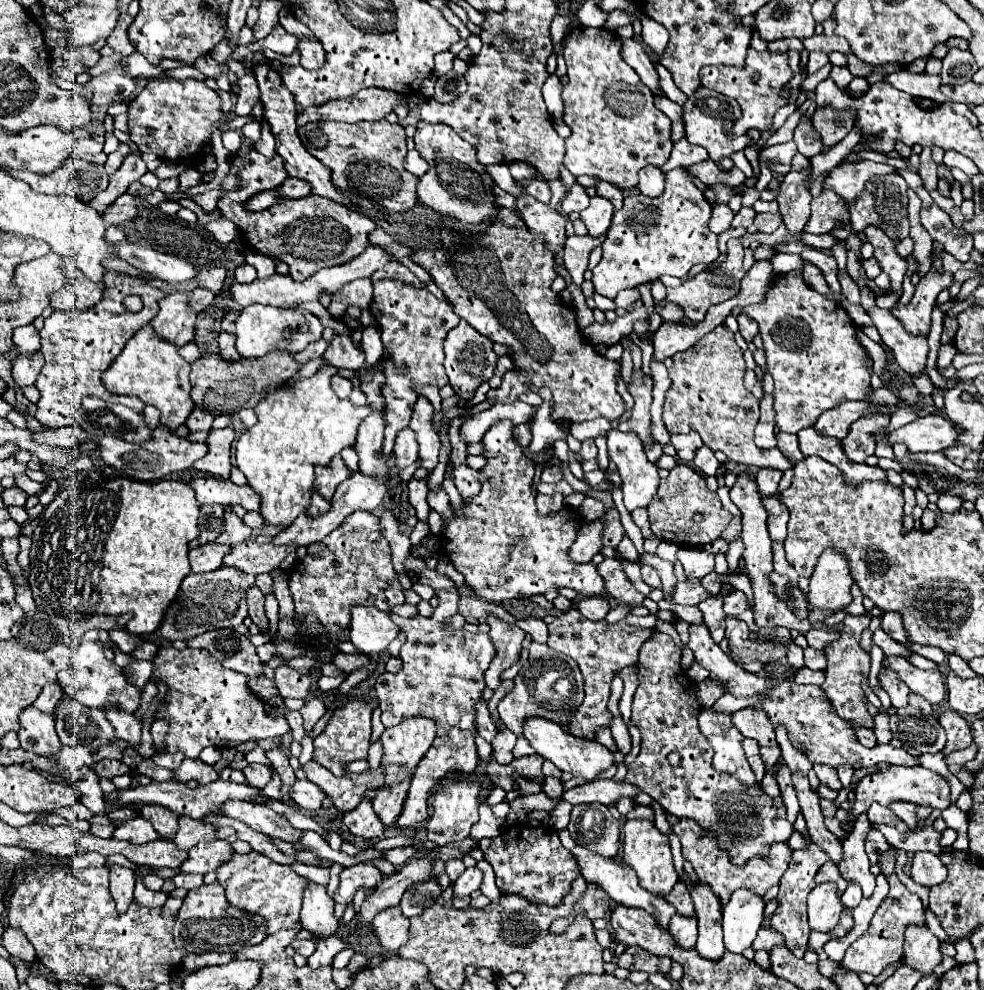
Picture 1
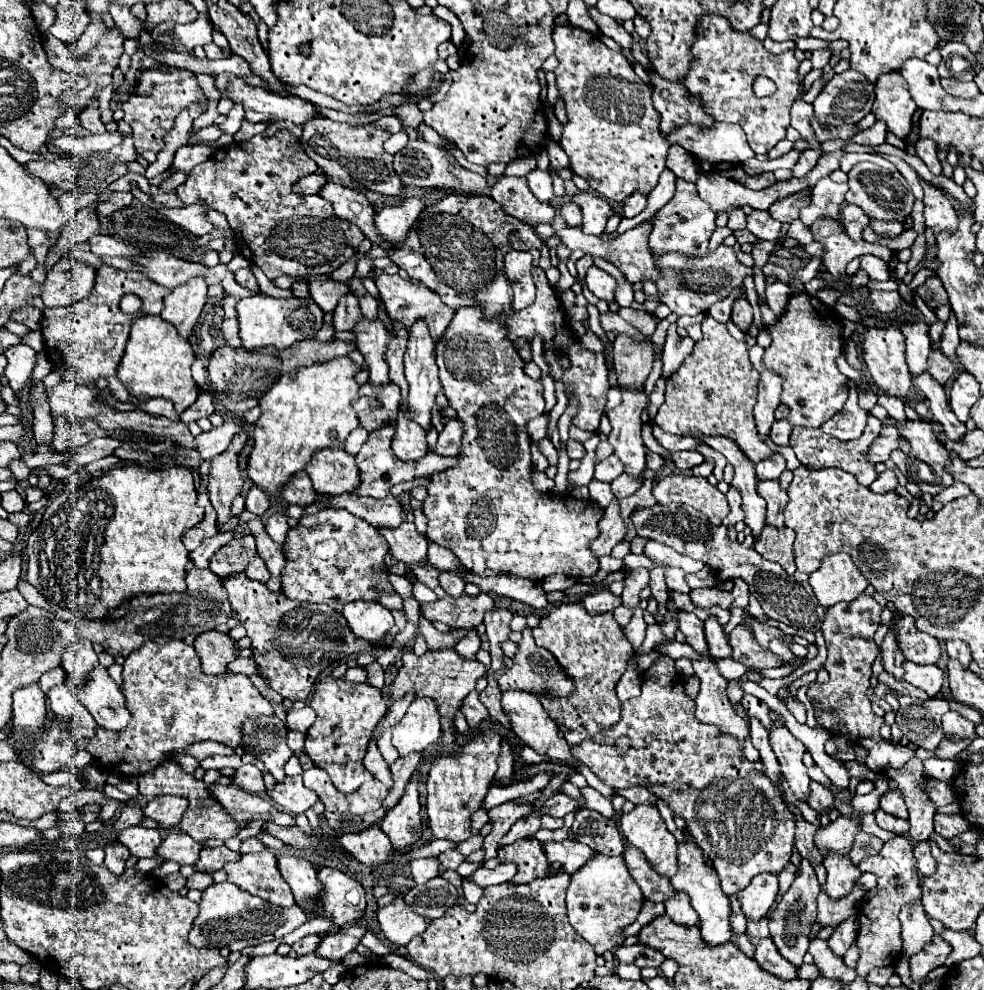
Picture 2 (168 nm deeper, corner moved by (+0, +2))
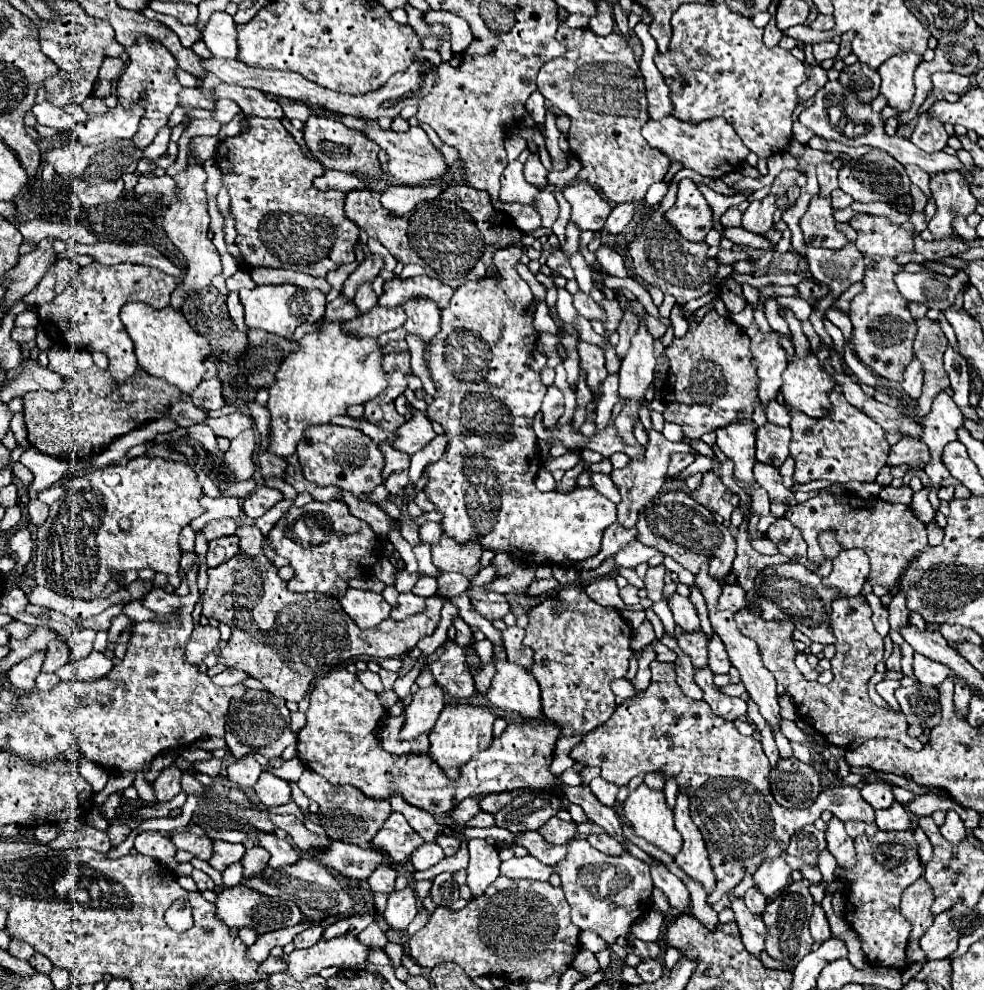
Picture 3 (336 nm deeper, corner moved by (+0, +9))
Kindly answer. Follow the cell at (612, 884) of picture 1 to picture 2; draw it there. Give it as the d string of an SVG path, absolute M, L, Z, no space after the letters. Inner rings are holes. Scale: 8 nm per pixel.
M563 840L563 842L543 842L543 850L549 864L559 864L563 872L573 874L577 872L587 860L591 860L597 852L577 840Z

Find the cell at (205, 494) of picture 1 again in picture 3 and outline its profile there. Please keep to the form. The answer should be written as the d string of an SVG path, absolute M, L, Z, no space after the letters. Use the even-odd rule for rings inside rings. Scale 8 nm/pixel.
M259 487L257 491L253 491L245 501L243 501L243 511L247 517L255 519L255 517L261 517L265 511L269 511L277 501L281 501L283 495L279 489L273 489L273 487Z

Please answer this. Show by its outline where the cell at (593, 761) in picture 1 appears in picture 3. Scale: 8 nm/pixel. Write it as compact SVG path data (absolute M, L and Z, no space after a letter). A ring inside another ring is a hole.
M495 645L493 655L497 657L497 673L491 681L487 699L503 709L519 713L527 721L535 721L543 715L541 705L541 691L537 687L537 681L529 671L523 667L517 667L505 659L503 647Z

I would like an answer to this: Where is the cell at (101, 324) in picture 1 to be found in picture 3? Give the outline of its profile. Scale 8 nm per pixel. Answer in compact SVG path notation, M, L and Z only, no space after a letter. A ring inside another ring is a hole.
M91 263L79 269L73 285L69 285L61 295L53 299L53 303L45 303L39 307L39 319L49 337L67 349L85 349L85 351L101 351L109 359L109 371L119 381L125 383L133 377L141 367L133 355L133 341L127 337L125 325L119 319L119 311L125 303L141 301L155 305L155 309L163 309L169 305L169 295L177 287L177 279L145 265L103 265Z

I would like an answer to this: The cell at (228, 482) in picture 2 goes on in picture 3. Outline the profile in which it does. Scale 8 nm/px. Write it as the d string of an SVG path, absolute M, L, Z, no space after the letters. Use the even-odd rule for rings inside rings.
M251 429L243 431L231 441L231 447L225 453L225 465L233 471L237 479L251 479L255 469L251 461L253 449L255 449L255 435Z

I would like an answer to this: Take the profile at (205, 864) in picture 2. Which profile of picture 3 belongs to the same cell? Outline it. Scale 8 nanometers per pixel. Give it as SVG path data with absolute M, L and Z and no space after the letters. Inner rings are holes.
M213 841L213 857L209 859L209 865L217 871L223 871L227 865L237 863L243 859L245 847L243 843L227 843L227 841Z

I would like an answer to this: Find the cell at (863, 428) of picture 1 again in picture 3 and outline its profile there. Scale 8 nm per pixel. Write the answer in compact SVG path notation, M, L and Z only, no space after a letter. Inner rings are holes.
M901 437L895 445L891 445L887 465L925 465L929 463L929 449L925 443L913 437Z

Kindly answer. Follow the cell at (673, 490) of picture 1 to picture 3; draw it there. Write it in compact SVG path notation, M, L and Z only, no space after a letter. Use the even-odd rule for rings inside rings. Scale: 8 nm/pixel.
M713 471L705 473L701 485L699 485L697 489L689 491L689 495L691 495L697 503L701 503L703 507L707 507L709 511L721 515L725 521L729 521L731 513L733 513L735 507L739 505L737 495L735 495L733 491L729 491Z

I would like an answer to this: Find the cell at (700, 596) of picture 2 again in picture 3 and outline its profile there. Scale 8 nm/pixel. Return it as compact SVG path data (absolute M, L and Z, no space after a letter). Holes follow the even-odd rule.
M723 583L723 591L717 599L717 609L721 611L739 611L745 605L745 591L739 585Z

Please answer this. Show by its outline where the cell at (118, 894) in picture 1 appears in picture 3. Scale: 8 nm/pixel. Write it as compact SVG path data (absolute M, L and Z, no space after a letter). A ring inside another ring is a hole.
M111 823L109 829L107 829L107 833L109 833L109 839L111 839L111 845L115 847L115 845L119 845L119 843L123 843L127 839L127 835L131 833L131 829L127 825Z

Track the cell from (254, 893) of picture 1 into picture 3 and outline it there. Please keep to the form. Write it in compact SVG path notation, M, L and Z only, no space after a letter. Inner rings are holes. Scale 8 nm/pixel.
M255 845L253 849L247 849L247 851L245 851L245 857L241 859L243 877L245 877L245 879L261 877L263 871L265 871L265 867L267 867L267 861L269 861L269 851L265 851L263 847Z

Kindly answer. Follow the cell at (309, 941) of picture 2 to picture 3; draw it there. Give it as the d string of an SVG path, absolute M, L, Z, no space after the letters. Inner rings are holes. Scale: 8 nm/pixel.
M311 925L309 929L301 931L301 933L293 939L295 949L305 949L305 947L315 945L315 943L321 939L321 933L323 933L323 927L321 927L321 925Z

